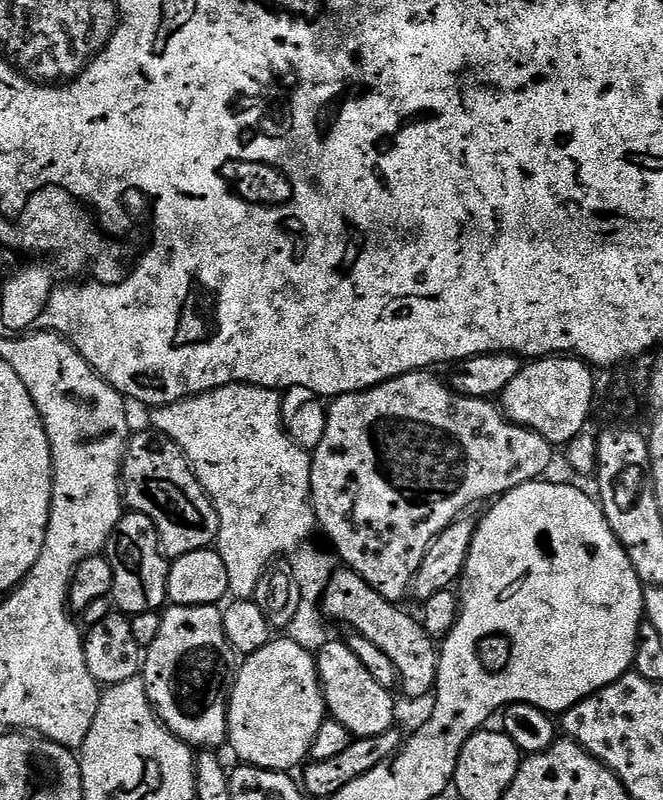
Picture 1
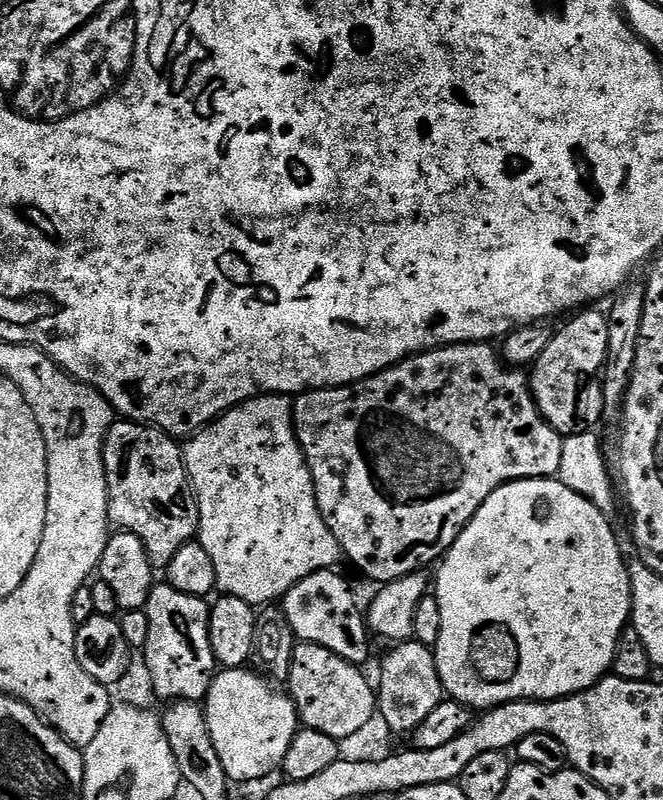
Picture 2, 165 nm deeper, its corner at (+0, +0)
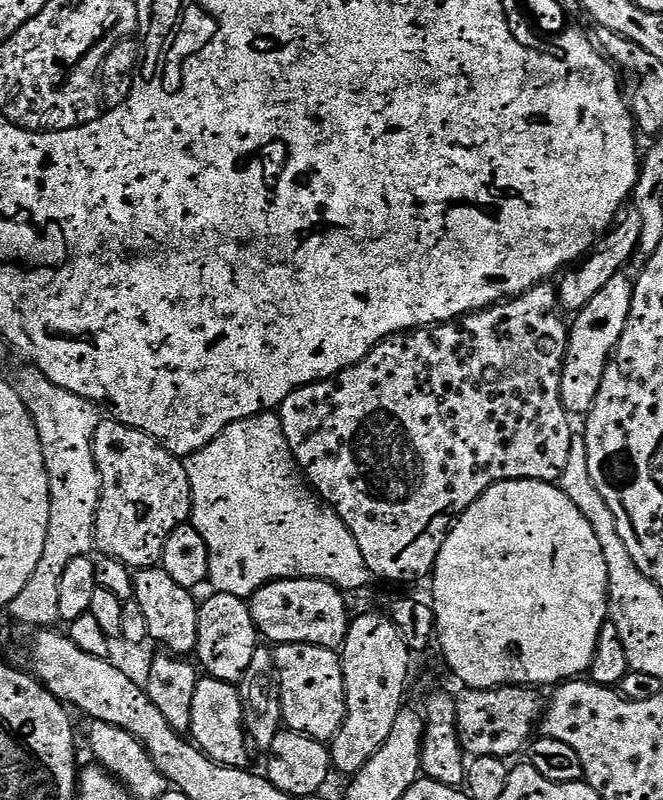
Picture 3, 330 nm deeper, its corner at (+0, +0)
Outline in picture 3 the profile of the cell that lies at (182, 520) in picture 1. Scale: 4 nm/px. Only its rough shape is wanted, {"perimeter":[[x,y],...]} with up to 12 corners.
{"perimeter":[[101,419],[95,547],[157,567],[189,523],[183,459]]}

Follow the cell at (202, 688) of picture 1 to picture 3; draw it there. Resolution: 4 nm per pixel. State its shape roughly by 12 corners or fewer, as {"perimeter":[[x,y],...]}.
{"perimeter":[[162,566],[135,573],[153,641],[188,658],[198,642],[198,600]]}

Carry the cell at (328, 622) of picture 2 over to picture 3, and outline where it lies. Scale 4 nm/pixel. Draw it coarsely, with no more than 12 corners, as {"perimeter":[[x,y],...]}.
{"perimeter":[[276,580],[250,598],[273,645],[340,650],[350,615],[325,580]]}

